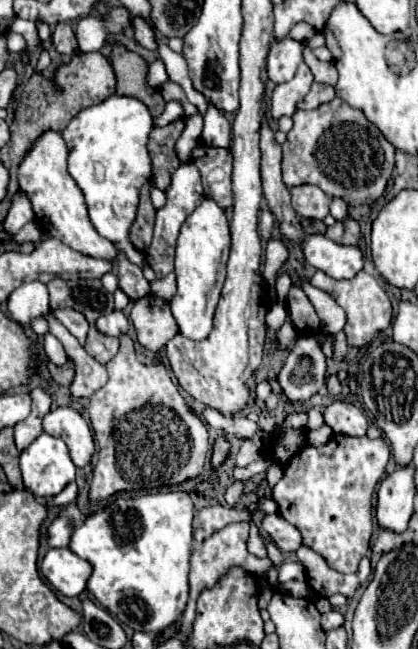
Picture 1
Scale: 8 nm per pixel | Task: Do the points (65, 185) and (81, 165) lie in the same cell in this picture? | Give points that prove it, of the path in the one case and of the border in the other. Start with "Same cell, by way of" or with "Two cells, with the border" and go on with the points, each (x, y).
Two cells, with the border (61, 134), (68, 147), (69, 173), (81, 188), (88, 207), (91, 223), (99, 232), (99, 235), (108, 239), (116, 247)

